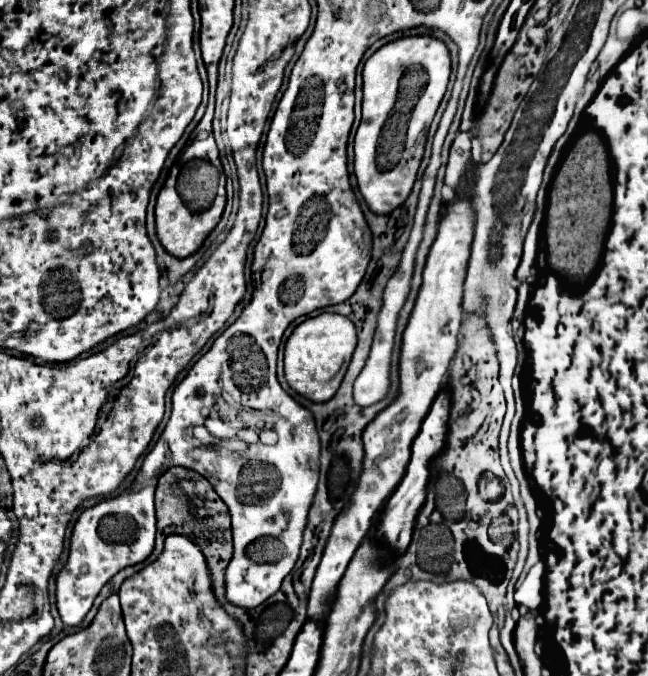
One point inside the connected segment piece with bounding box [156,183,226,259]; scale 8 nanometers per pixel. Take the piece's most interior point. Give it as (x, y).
(181, 233)

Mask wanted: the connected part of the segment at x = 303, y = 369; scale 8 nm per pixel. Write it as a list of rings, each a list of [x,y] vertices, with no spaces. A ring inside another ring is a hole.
[[[320,313],[302,321],[286,341],[284,347],[284,371],[288,385],[310,401],[326,401],[338,391],[344,371],[352,359],[356,347],[354,323],[338,313]]]

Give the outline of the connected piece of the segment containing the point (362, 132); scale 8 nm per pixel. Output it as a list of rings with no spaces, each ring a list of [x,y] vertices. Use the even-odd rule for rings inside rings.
[[[410,35],[410,37],[400,37],[384,47],[380,47],[366,63],[364,63],[364,101],[362,101],[362,121],[356,131],[354,139],[354,151],[356,151],[356,161],[354,161],[354,171],[358,177],[358,189],[364,195],[366,203],[370,209],[378,215],[386,215],[388,211],[400,207],[404,199],[408,199],[412,185],[416,181],[416,173],[420,167],[420,161],[424,157],[424,145],[426,145],[426,127],[432,123],[436,109],[446,93],[448,87],[448,77],[450,77],[450,53],[448,47],[436,39],[436,37],[424,37],[424,35]],[[412,63],[420,63],[428,75],[430,83],[420,95],[416,107],[412,111],[410,129],[408,129],[408,139],[405,141],[405,148],[402,153],[400,163],[390,169],[390,171],[378,171],[376,167],[376,146],[382,127],[389,117],[397,99],[399,81],[404,75],[404,67],[410,67]]]

